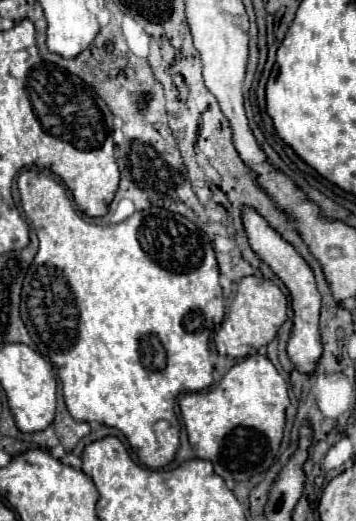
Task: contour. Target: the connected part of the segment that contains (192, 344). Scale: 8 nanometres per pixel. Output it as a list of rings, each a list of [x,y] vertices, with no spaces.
[[[25,170],[17,178],[17,188],[21,194],[21,206],[25,210],[27,220],[33,224],[37,238],[39,238],[39,250],[25,274],[23,292],[21,292],[21,318],[25,322],[25,328],[29,330],[31,340],[37,344],[39,352],[49,356],[53,366],[57,368],[59,380],[63,384],[63,398],[67,404],[69,414],[75,420],[81,422],[99,422],[105,426],[113,426],[125,434],[131,448],[137,452],[139,460],[155,470],[169,464],[179,448],[179,422],[175,416],[175,402],[179,394],[185,392],[197,392],[213,382],[213,364],[209,360],[209,338],[211,332],[221,324],[223,312],[225,312],[225,300],[223,290],[219,286],[219,266],[215,260],[215,252],[211,248],[211,240],[203,230],[199,230],[195,224],[191,224],[183,216],[173,216],[167,210],[151,208],[147,212],[135,212],[123,222],[117,224],[91,224],[85,222],[71,206],[71,200],[67,198],[65,188],[55,182],[53,178],[45,176],[39,170]]]

